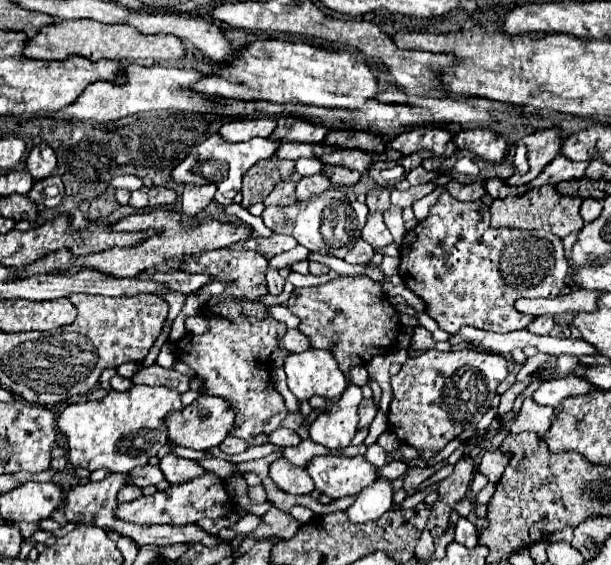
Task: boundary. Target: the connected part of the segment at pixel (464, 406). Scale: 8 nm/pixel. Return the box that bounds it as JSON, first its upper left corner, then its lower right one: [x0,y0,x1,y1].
[389,351,507,459]

